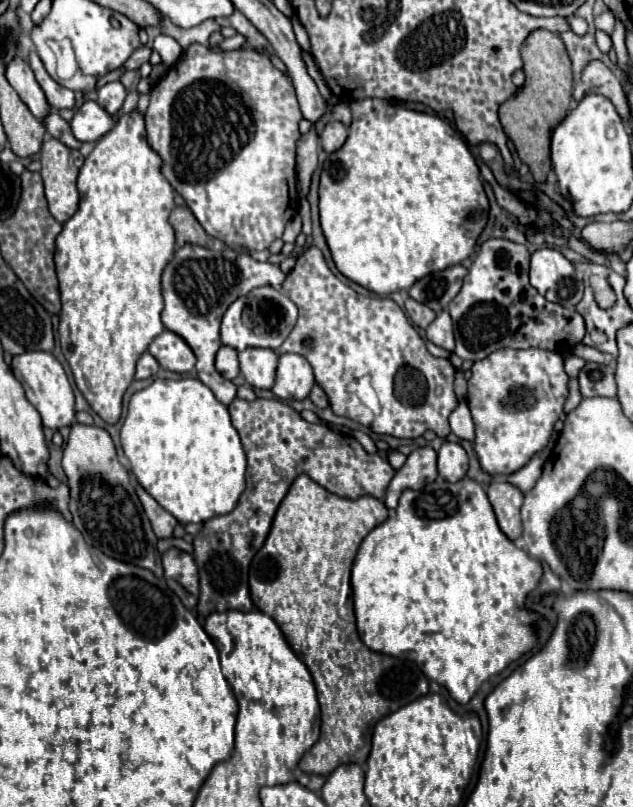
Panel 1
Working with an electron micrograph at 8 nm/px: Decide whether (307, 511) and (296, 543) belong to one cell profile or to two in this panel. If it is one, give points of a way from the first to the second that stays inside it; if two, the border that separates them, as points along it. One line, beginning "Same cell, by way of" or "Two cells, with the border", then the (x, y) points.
Same cell, by way of (297, 539)

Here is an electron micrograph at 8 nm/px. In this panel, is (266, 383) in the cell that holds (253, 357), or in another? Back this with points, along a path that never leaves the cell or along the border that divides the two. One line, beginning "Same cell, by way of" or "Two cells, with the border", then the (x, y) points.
Same cell, by way of (266, 372)

